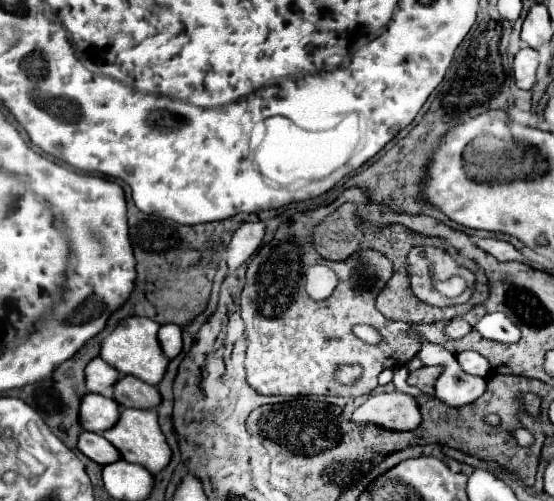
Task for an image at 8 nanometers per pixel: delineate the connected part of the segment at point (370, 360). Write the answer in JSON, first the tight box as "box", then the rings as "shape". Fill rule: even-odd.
{"box":[240,188,422,396],"shape":[[[348,188],[330,206],[310,210],[310,212],[304,212],[304,214],[294,214],[290,218],[290,222],[280,224],[274,238],[272,238],[272,242],[262,246],[258,250],[258,254],[252,258],[252,262],[248,264],[246,286],[244,286],[242,298],[240,298],[242,320],[246,324],[246,338],[248,338],[244,368],[246,368],[246,382],[258,394],[288,394],[288,396],[310,396],[310,394],[360,396],[360,394],[368,394],[368,392],[372,392],[376,388],[376,378],[384,368],[396,368],[396,366],[404,364],[408,358],[418,354],[418,350],[422,346],[418,338],[412,338],[408,334],[408,330],[412,330],[410,324],[392,322],[392,320],[384,318],[376,310],[376,296],[382,292],[382,288],[386,286],[386,282],[392,278],[394,273],[392,262],[388,262],[388,258],[384,254],[374,252],[374,250],[366,250],[362,254],[350,256],[348,262],[330,262],[330,260],[324,260],[314,250],[312,230],[318,224],[318,216],[332,214],[334,208],[342,206],[344,202],[354,202],[356,208],[358,208],[358,216],[364,218],[364,220],[370,220],[372,224],[380,224],[380,218],[388,218],[388,212],[392,212],[392,210],[386,210],[384,206],[380,206],[380,204],[372,204],[370,198],[362,192],[362,188]],[[312,264],[326,264],[336,272],[336,276],[340,276],[338,286],[332,292],[332,296],[326,298],[326,300],[320,300],[320,302],[312,300],[306,294],[304,282],[298,282],[302,272]],[[356,324],[370,324],[370,326],[380,328],[384,340],[380,344],[376,344],[376,346],[370,346],[370,344],[362,342],[360,338],[356,338],[352,334],[352,326],[356,326]],[[344,364],[362,366],[362,376],[356,380],[356,386],[340,386],[334,380],[336,368],[344,366]]]}

